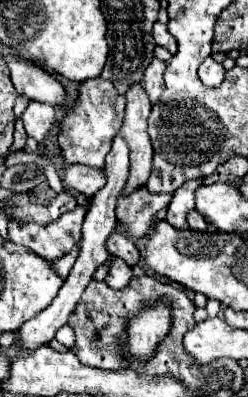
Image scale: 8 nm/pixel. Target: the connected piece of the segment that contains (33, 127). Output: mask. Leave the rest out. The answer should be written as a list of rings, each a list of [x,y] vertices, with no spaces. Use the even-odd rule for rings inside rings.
[[[29,102],[21,120],[27,130],[27,136],[35,138],[37,142],[43,142],[49,136],[49,130],[55,122],[55,108],[43,102]]]

